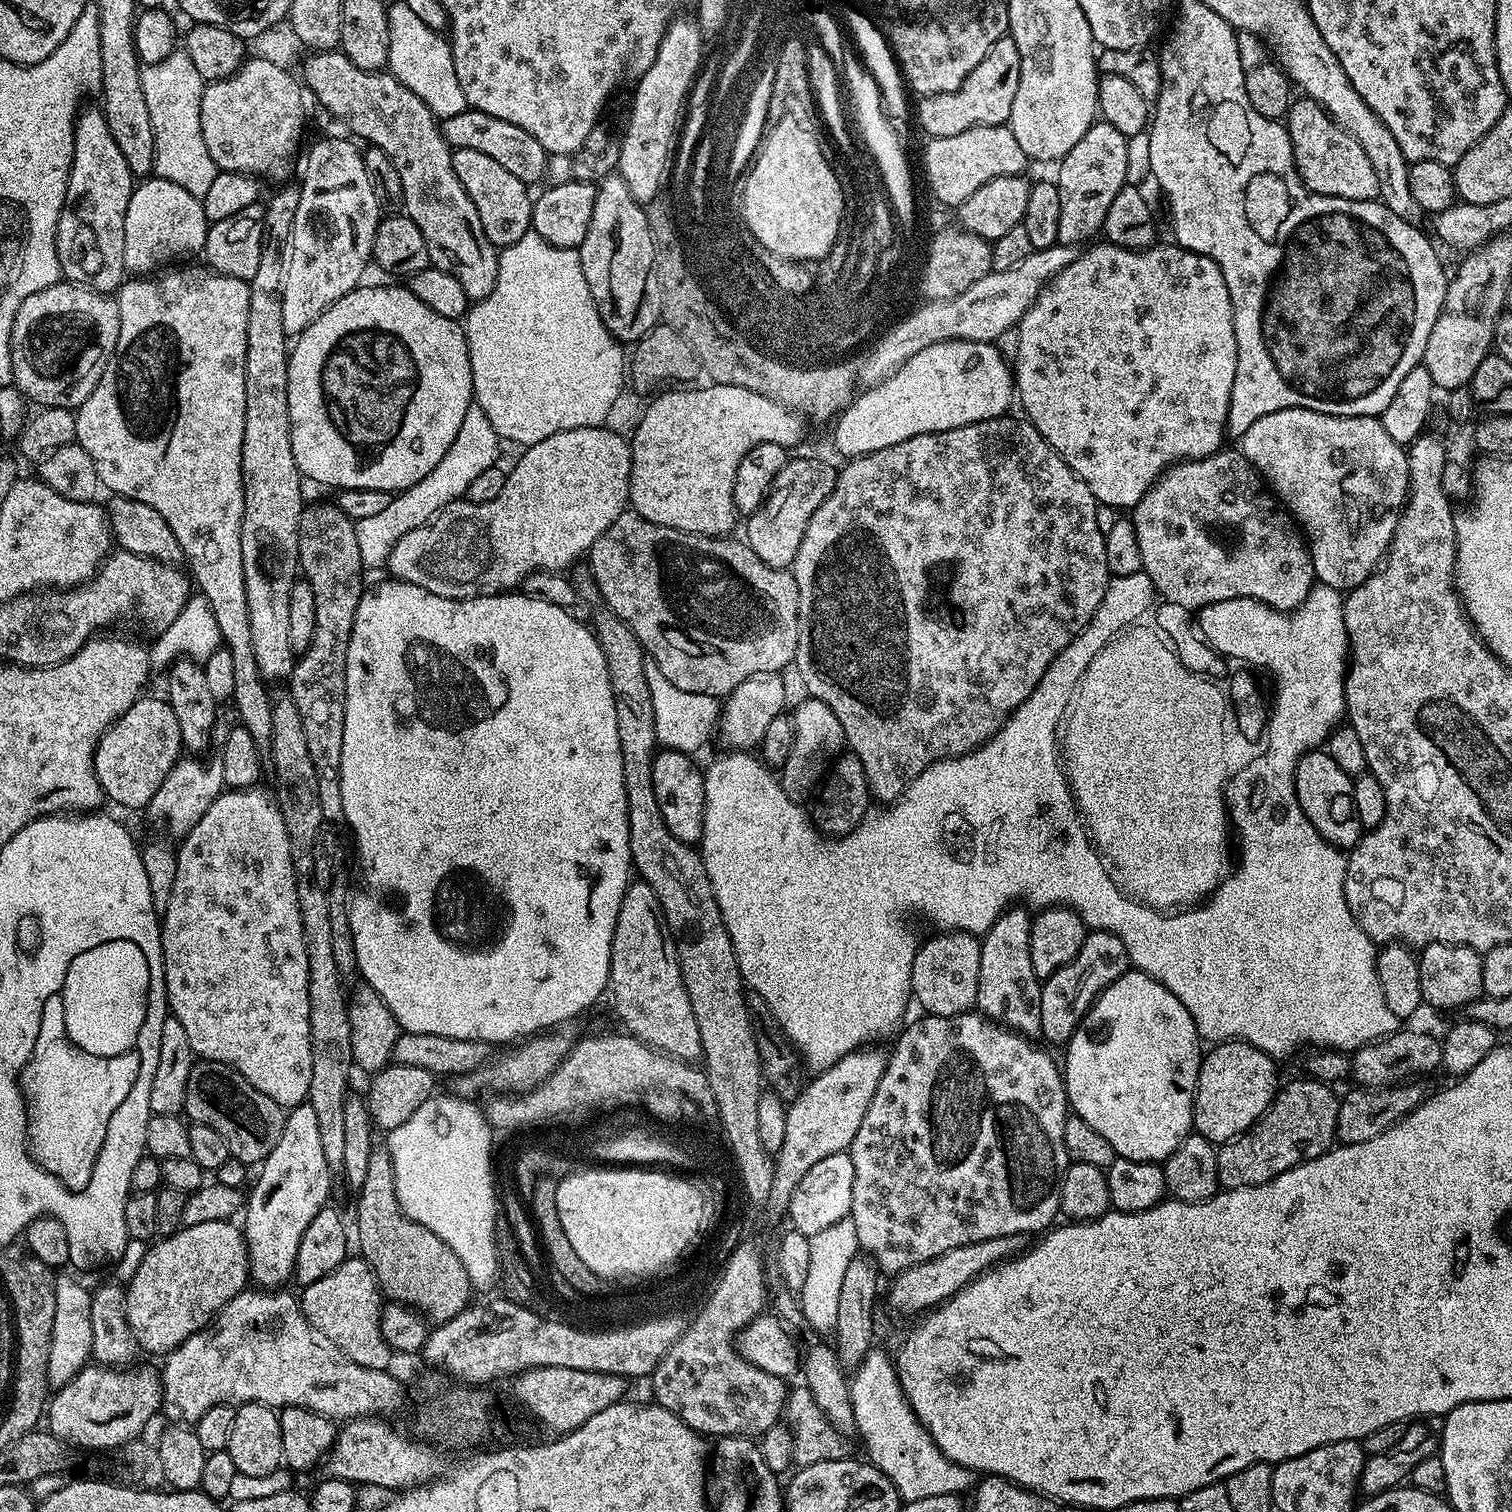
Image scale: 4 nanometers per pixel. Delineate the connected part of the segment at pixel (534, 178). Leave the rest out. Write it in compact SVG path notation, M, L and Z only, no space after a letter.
M466 110L462 114L454 114L454 118L446 118L440 125L440 133L453 150L478 150L499 162L514 178L522 183L535 186L544 176L548 168L550 154L540 145L534 134L526 134L522 126L514 126L514 122L502 122L502 118L494 118L494 114L482 114L475 110Z

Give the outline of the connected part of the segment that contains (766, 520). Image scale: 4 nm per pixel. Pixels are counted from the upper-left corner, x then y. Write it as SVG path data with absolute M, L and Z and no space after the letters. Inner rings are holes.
M800 456L797 460L795 457L789 459L786 466L782 466L764 504L747 517L746 542L754 554L766 562L766 566L791 569L798 554L798 546L802 546L802 534L806 534L806 526L810 518L814 518L814 510L818 510L818 506L822 506L822 502L826 502L834 490L837 471L837 465L827 464L816 456Z

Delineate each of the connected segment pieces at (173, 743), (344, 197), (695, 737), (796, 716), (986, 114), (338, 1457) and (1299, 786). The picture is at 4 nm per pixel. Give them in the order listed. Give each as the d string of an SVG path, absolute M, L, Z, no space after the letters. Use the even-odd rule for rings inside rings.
M145 694L104 731L92 757L105 797L124 808L144 810L181 756L180 731L174 710L170 710L167 699L160 697L159 700L156 696Z
M332 136L329 140L318 141L308 152L308 161L304 164L304 181L298 184L298 214L294 214L294 230L284 269L282 294L282 326L289 338L306 331L331 304L338 302L338 298L355 290L363 281L360 279L364 276L364 267L372 260L372 243L376 227L382 219L382 209L374 198L370 178L366 178L361 149L356 149L351 144L353 141L348 140Z
M645 659L646 682L649 683L651 705L654 706L654 720L657 743L669 751L696 753L715 731L722 711L717 697L706 694L693 694L674 686L658 664Z
M804 698L791 713L794 722L794 746L790 750L790 758L784 763L778 779L782 790L786 790L786 798L795 804L803 805L804 799L811 797L823 781L831 763L845 751L846 741L842 722L834 718L834 710L826 706L826 702Z
M1004 36L990 46L990 54L986 54L986 58L974 66L958 90L950 94L923 97L917 108L915 105L914 120L920 123L921 130L928 138L950 138L976 126L1007 125L1014 97L1018 95L1021 74L1022 58L1018 54L1018 46L1012 36Z
M384 1418L347 1421L339 1429L335 1444L326 1457L327 1475L338 1480L351 1480L357 1486L373 1484L376 1488L403 1490L426 1484L437 1475L436 1460L428 1448L399 1432Z
M1323 750L1308 752L1295 761L1296 773L1292 776L1292 788L1296 791L1294 802L1302 806L1306 818L1330 842L1341 850L1351 850L1356 847L1365 829L1358 818L1358 810L1354 810L1353 777L1347 776L1334 763L1334 758Z

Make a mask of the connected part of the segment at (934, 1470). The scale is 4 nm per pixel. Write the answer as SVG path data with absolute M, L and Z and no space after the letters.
M916 1413L910 1416L855 1416L855 1424L868 1450L869 1461L894 1482L905 1503L941 1494L961 1495L975 1487L977 1473L943 1456Z

